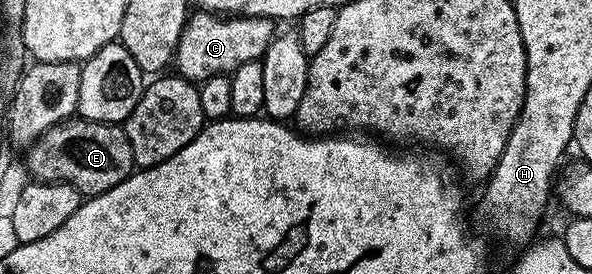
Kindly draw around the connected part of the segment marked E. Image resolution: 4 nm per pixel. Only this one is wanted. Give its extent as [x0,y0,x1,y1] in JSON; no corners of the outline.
[25,115,136,197]

